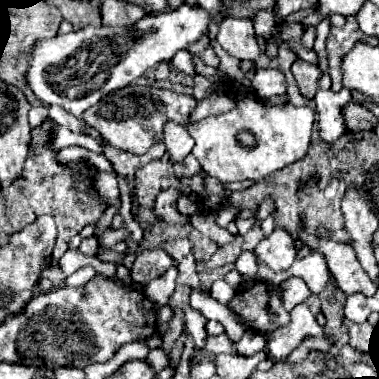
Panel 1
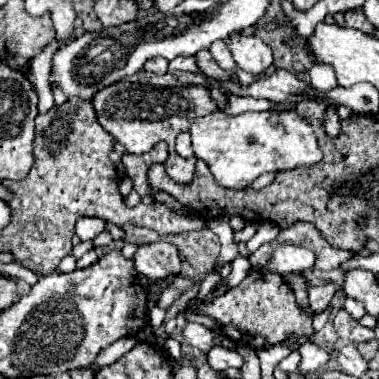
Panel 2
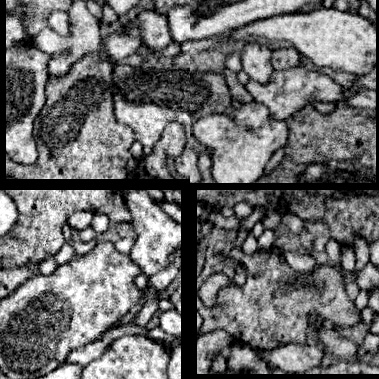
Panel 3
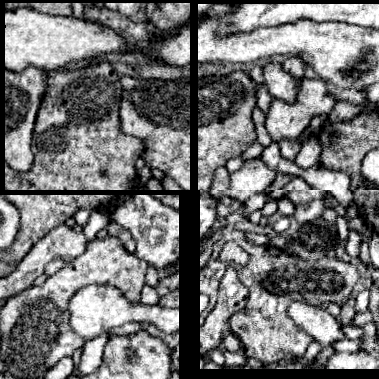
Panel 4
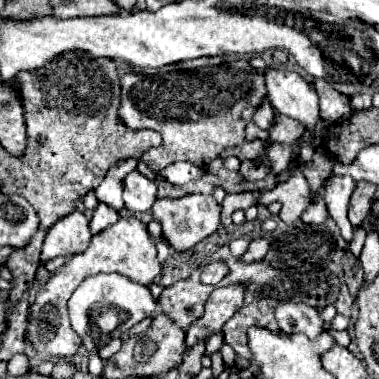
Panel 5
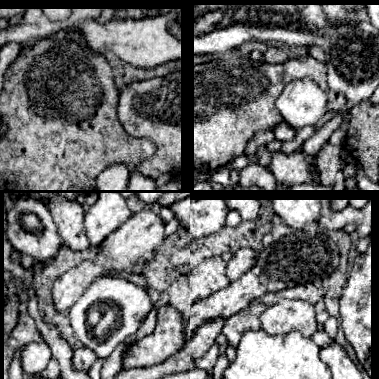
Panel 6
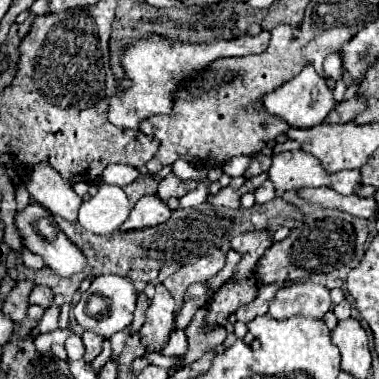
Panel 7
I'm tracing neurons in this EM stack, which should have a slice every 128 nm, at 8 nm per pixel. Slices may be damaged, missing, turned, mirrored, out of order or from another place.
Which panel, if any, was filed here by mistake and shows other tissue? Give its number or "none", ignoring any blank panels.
none

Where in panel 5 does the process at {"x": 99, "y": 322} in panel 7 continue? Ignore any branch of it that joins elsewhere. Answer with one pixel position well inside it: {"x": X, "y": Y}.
{"x": 133, "y": 303}

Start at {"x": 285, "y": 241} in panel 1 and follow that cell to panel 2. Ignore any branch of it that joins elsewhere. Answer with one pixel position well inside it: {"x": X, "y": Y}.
{"x": 288, "y": 258}

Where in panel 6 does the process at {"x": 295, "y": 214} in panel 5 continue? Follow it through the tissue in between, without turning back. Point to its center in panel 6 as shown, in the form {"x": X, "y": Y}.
{"x": 297, "y": 208}

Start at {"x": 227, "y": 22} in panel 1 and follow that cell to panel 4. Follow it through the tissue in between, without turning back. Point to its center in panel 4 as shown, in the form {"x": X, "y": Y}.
{"x": 280, "y": 83}

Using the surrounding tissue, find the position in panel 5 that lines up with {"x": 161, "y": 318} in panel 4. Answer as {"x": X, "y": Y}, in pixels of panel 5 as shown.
{"x": 172, "y": 313}

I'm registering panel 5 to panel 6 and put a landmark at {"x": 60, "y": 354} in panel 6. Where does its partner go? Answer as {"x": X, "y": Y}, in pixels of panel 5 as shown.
{"x": 57, "y": 351}

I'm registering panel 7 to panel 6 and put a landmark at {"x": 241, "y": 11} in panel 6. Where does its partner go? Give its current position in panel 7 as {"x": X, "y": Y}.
{"x": 237, "y": 7}

